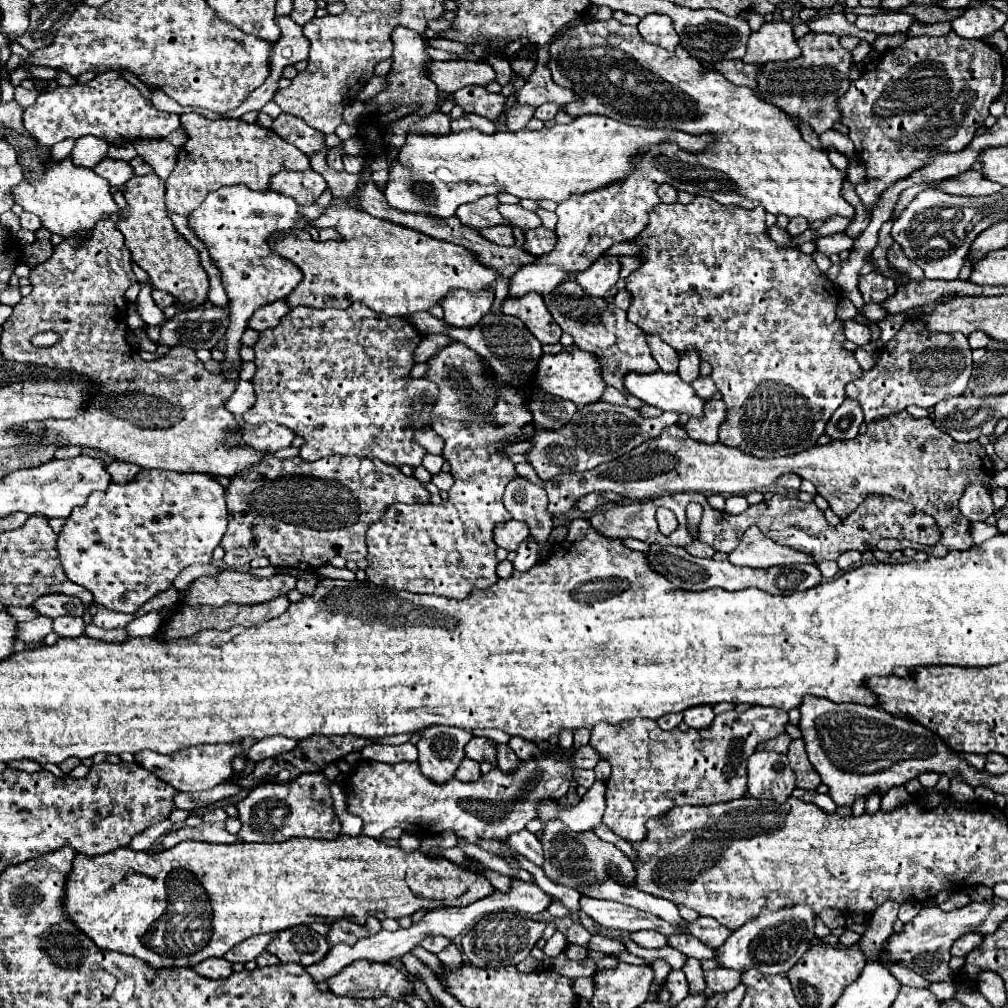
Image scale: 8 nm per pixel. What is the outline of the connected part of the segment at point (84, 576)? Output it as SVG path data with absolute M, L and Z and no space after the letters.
M144 470L134 482L110 484L108 492L94 492L86 506L74 508L58 534L58 552L66 576L90 590L96 604L114 612L134 614L146 600L166 590L186 566L212 562L212 550L220 544L226 526L224 486L210 474Z

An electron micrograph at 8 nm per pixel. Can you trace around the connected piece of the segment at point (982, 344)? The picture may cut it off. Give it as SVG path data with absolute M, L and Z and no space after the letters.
M972 332L972 334L968 336L968 342L970 342L970 348L972 348L972 350L974 350L974 348L986 348L990 340L992 340L992 338L990 338L988 334L984 334L984 332Z

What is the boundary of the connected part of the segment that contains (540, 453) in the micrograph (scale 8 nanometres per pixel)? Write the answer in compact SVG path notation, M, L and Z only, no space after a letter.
M596 402L580 408L576 416L572 416L572 424L566 424L562 432L536 432L532 436L534 448L528 452L528 462L542 480L552 480L558 474L568 472L592 470L598 464L624 456L632 448L654 438L662 428L678 424L678 416L678 412L664 412L658 418L642 418L638 410Z

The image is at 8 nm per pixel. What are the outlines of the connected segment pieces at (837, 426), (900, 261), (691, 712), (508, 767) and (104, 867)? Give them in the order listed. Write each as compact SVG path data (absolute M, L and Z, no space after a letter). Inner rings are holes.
M844 400L844 404L832 414L826 434L832 436L832 440L850 440L858 434L862 422L864 422L862 406L854 400Z
M892 244L886 252L886 258L888 262L894 266L894 268L904 268L904 272L908 272L908 276L912 276L912 280L924 280L924 274L920 272L920 268L916 268L916 264L912 264L912 260L908 260L900 248L900 244Z
M688 708L688 712L684 712L684 722L688 728L708 728L712 720L712 708Z
M496 744L496 754L498 754L498 768L504 772L512 772L518 768L520 760L518 756L512 752L512 748L508 744Z
M338 836L334 840L316 840L316 838L292 838L288 842L280 842L280 844L246 844L246 842L236 842L236 844L208 844L208 842L182 842L170 850L162 850L162 852L134 852L130 848L120 848L108 854L100 854L100 856L84 856L84 854L76 854L76 858L72 860L72 872L68 874L66 880L66 888L64 888L64 912L66 918L78 926L78 930L82 934L86 934L100 950L114 950L114 952L122 952L122 954L130 954L136 956L140 960L144 960L146 964L150 964L152 968L170 968L170 966L196 966L206 958L212 956L224 956L230 948L234 948L236 944L240 944L242 940L256 936L256 934L264 934L264 932L280 932L280 930L288 930L292 926L298 924L312 924L312 922L324 922L330 924L332 920L356 920L360 924L366 924L368 916L376 916L378 920L384 918L402 918L402 916L412 916L418 908L440 908L440 906L466 906L472 904L488 894L492 894L496 888L478 872L470 870L470 868L462 868L446 858L430 858L426 854L422 854L420 850L416 852L404 852L398 846L386 846L384 842L376 840L376 838L368 838L368 836ZM152 928L152 944L146 942L146 936L150 934Z

